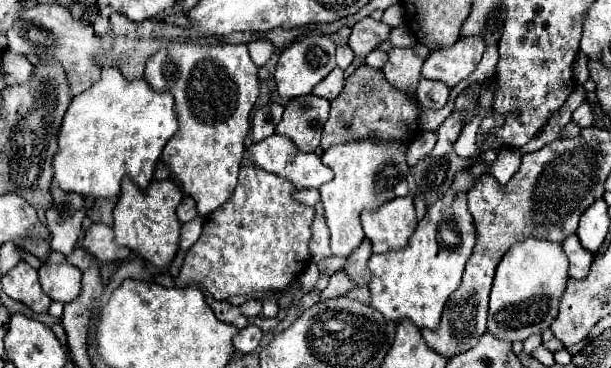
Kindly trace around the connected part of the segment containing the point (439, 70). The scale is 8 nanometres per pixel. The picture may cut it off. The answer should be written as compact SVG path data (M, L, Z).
M459 37L455 45L433 51L423 63L423 75L427 79L441 79L449 87L455 87L461 79L467 79L481 61L485 41L475 37Z

